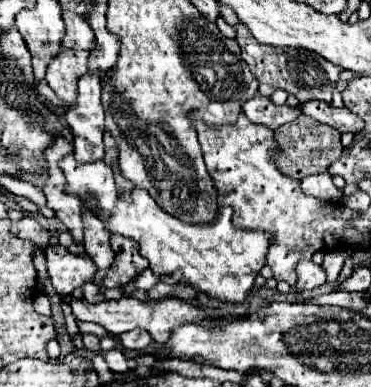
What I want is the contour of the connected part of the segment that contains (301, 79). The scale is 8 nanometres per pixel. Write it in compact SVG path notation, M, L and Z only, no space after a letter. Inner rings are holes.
M240 22L236 26L236 40L242 48L242 58L250 64L252 74L258 78L260 82L260 94L262 96L270 96L274 90L282 88L288 94L296 96L300 100L300 104L308 102L308 100L322 100L326 104L332 104L332 94L336 90L336 82L340 78L340 66L324 60L322 56L316 56L316 52L308 52L308 50L300 50L300 48L276 48L276 46L266 46L260 44L250 32L248 28L244 28L244 24Z

